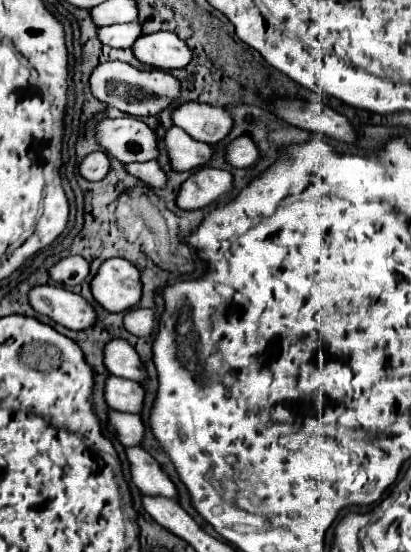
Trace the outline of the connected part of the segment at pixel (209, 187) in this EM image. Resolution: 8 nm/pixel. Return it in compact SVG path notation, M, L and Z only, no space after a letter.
M200 168L186 178L178 190L176 206L182 210L196 210L216 204L232 188L232 174L216 168Z

